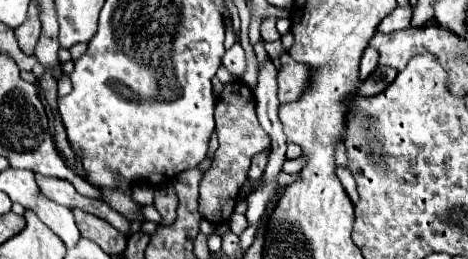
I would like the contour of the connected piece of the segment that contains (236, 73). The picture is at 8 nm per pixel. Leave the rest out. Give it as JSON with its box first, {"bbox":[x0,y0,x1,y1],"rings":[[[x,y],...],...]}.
{"bbox":[222,43,246,79],"rings":[[[234,43],[222,57],[222,65],[230,71],[232,77],[240,79],[246,71],[246,55],[244,55],[244,49],[240,47],[240,43]]]}

